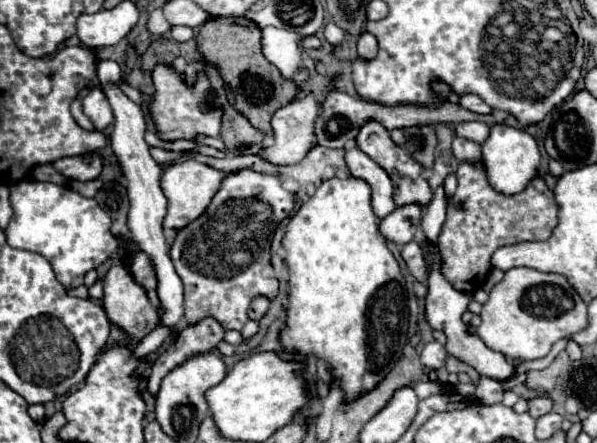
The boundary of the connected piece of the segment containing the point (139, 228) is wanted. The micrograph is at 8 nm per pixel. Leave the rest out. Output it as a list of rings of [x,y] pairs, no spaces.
[[[105,83],[99,85],[99,89],[105,93],[109,105],[113,107],[113,115],[115,115],[115,127],[111,133],[111,147],[121,163],[121,169],[125,173],[127,179],[127,193],[129,193],[129,241],[143,253],[149,255],[151,265],[155,269],[155,277],[157,277],[157,295],[159,295],[159,323],[175,329],[175,325],[181,323],[183,313],[185,313],[185,297],[183,297],[183,283],[179,279],[179,275],[175,273],[175,267],[169,259],[169,247],[165,243],[163,237],[163,219],[167,213],[167,199],[159,187],[159,177],[163,167],[151,157],[149,153],[149,145],[145,143],[145,117],[139,105],[135,105],[119,87],[119,83]]]

